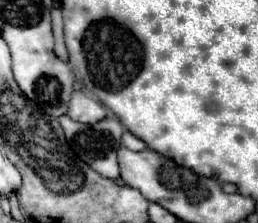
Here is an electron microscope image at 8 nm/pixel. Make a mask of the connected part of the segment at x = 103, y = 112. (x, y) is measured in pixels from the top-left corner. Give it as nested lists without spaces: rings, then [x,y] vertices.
[[[76,90],[76,92],[72,92],[68,116],[82,124],[96,124],[96,122],[104,120],[106,116],[110,116],[110,110],[106,110],[106,106],[102,106],[96,98],[90,98],[82,90]]]

